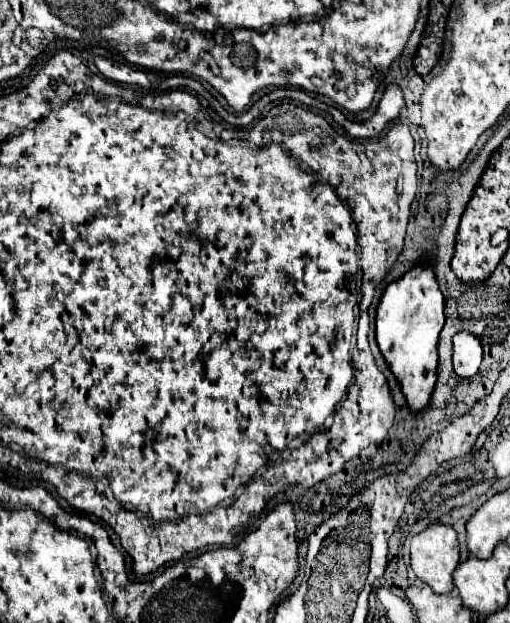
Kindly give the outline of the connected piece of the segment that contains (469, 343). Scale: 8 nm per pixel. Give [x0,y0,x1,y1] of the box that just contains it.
[453,331,481,377]

